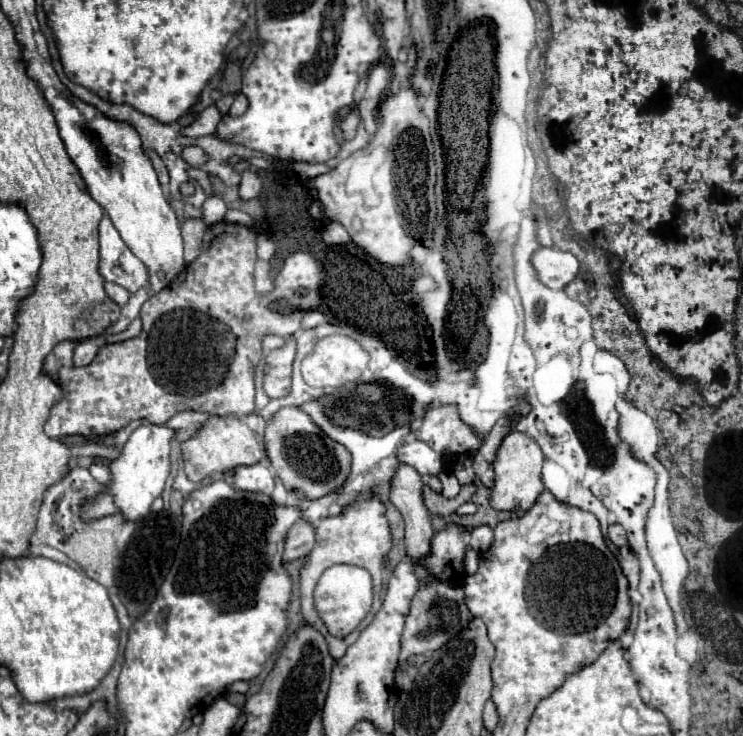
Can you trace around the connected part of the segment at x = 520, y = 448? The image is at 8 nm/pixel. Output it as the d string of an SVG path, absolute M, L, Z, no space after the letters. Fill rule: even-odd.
M511 432L503 438L493 470L495 470L495 486L491 488L491 508L493 510L509 510L509 512L527 512L537 496L543 492L543 482L541 482L541 468L543 468L543 452L523 432Z

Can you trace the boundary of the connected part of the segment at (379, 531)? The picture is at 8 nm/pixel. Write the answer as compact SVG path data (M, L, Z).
M359 496L353 504L345 506L343 508L343 514L339 516L333 516L333 518L325 518L321 520L321 524L317 526L315 530L315 546L313 550L303 558L303 566L299 570L299 594L301 594L301 614L305 618L305 622L309 624L315 624L315 628L319 628L319 632L323 632L323 636L327 638L329 642L329 652L335 660L339 660L345 650L357 640L359 632L373 620L375 614L369 614L365 618L365 622L355 630L351 632L349 636L345 638L335 638L335 636L329 636L325 624L321 622L315 606L313 606L313 590L315 590L315 584L321 576L323 570L327 570L329 566L333 564L355 564L359 568L365 568L371 576L373 576L373 586L375 586L375 592L381 592L381 572L383 572L383 564L385 564L385 556L391 548L391 534L389 534L389 526L387 526L387 518L385 518L385 506L379 502L379 498L371 498L371 500L365 500L363 496Z

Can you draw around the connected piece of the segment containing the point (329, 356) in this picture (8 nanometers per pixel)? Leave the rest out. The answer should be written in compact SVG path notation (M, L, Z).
M329 336L323 338L313 352L309 352L301 362L303 380L313 388L341 388L359 380L361 372L367 368L369 354L349 336Z

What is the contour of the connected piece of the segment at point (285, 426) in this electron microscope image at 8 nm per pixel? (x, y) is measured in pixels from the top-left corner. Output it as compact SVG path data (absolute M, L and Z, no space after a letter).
M283 408L279 410L273 420L267 424L265 430L265 448L267 456L285 484L287 490L297 490L307 500L323 498L325 494L339 492L349 476L351 468L351 454L349 450L331 440L313 420L299 408Z

